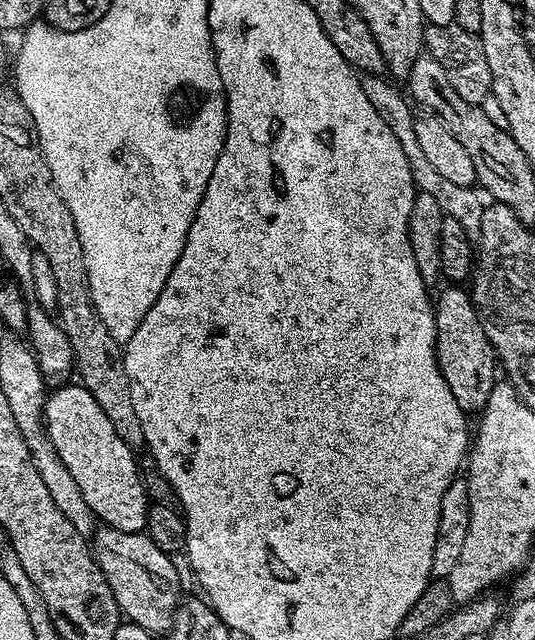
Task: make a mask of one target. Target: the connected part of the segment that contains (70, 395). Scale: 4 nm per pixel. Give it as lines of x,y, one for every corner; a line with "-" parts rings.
73,384
73,386
60,386
56,391
47,395
44,403
44,424
48,427
48,435
66,468
70,468
70,476
74,476
74,484
86,496
86,504
103,525
118,528
118,532
141,533
146,527
150,498
144,491
144,478
140,475
140,466
136,463
137,455
114,432
114,424
102,408
98,408
98,400
90,396
85,386

